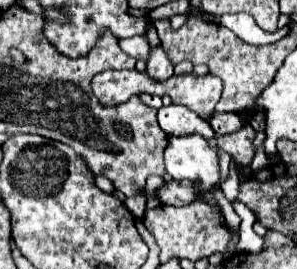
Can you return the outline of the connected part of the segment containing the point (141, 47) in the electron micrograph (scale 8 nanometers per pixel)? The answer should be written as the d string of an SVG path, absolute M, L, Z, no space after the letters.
M145 36L125 38L125 40L121 40L121 42L119 42L119 46L121 46L121 50L123 50L125 54L133 56L135 60L147 60L149 50L151 50L151 46L149 46L149 42L147 42L147 38L145 38Z

